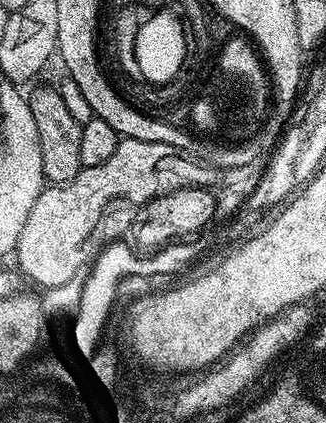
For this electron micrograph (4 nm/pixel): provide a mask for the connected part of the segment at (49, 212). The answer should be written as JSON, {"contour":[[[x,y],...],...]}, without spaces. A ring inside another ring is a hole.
{"contour":[[[119,138],[116,153],[112,153],[104,165],[82,167],[78,175],[67,183],[43,186],[18,238],[17,270],[22,270],[42,289],[72,281],[80,273],[82,256],[86,255],[84,248],[92,243],[92,229],[100,217],[114,204],[138,207],[187,186],[186,162],[187,156],[172,145]]]}

